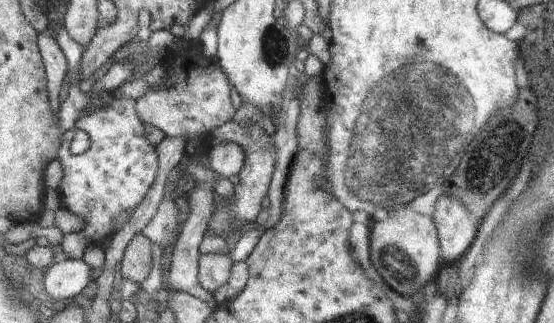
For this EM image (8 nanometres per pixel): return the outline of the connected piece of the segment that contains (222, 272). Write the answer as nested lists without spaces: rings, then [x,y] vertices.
[[[208,251],[207,254],[199,257],[198,279],[200,287],[213,294],[217,287],[223,287],[229,279],[231,271],[231,257],[227,253],[213,253]]]

